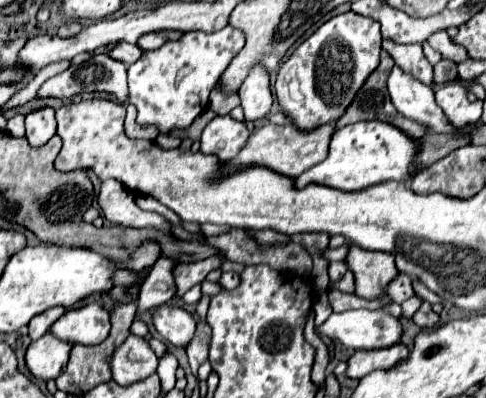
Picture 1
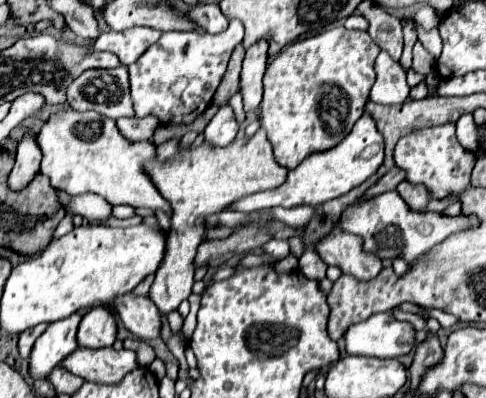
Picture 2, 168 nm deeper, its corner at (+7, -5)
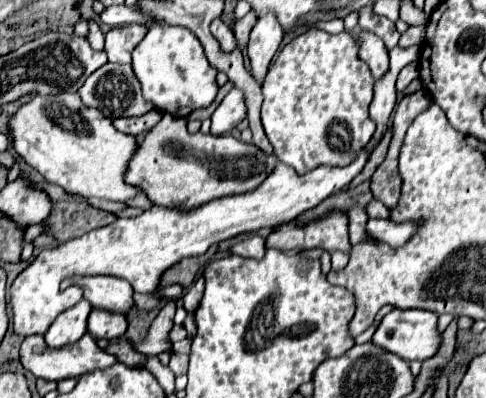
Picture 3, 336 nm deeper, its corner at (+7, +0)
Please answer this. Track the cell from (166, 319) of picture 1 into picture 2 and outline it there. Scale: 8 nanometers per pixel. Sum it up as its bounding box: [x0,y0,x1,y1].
[112,294,162,340]

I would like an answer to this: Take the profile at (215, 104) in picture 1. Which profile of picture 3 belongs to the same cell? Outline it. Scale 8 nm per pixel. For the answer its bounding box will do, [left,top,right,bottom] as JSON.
[234,9,256,49]

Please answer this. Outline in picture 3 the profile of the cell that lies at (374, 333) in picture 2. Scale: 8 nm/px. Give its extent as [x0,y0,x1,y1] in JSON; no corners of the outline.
[372,309,442,361]

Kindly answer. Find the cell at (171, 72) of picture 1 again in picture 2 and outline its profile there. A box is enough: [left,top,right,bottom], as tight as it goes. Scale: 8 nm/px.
[128,20,242,124]

